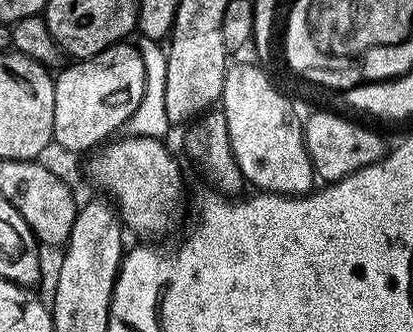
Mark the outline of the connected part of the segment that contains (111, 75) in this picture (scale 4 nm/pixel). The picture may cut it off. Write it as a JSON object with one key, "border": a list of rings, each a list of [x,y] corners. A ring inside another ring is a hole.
{"border":[[[127,44],[111,45],[100,53],[94,53],[92,57],[76,60],[71,63],[75,65],[57,73],[53,91],[55,143],[75,154],[83,155],[86,149],[99,144],[102,146],[108,138],[126,126],[145,91],[145,65],[142,57],[134,44]]]}

